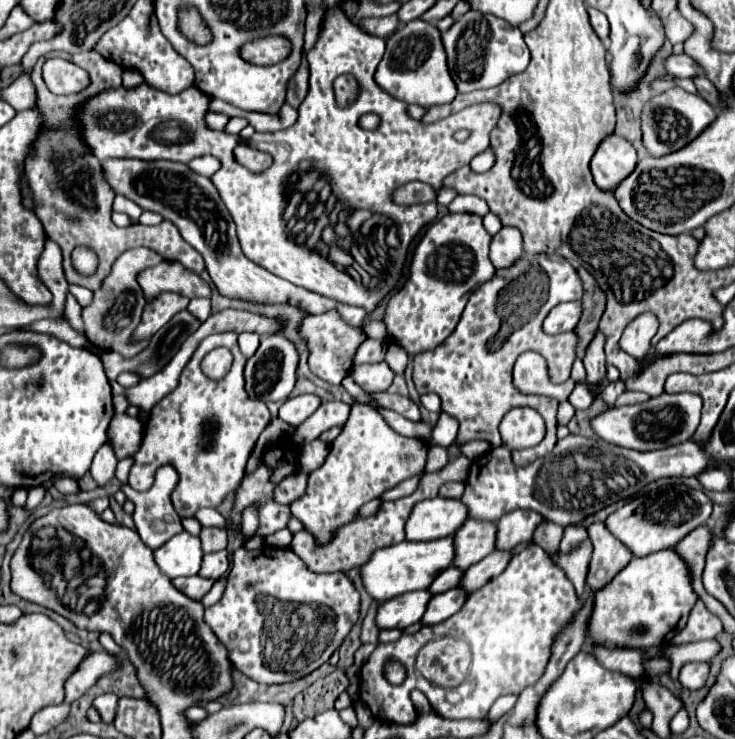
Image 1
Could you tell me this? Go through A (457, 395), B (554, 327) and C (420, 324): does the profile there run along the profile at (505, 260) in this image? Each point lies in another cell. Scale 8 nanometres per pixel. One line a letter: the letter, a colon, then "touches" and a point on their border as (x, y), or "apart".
A: touches (510, 265)
B: apart
C: touches (489, 254)

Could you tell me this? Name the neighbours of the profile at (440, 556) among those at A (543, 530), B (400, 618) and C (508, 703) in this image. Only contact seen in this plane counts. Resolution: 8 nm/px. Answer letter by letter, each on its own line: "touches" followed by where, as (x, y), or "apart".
A: apart
B: touches (404, 592)
C: apart

